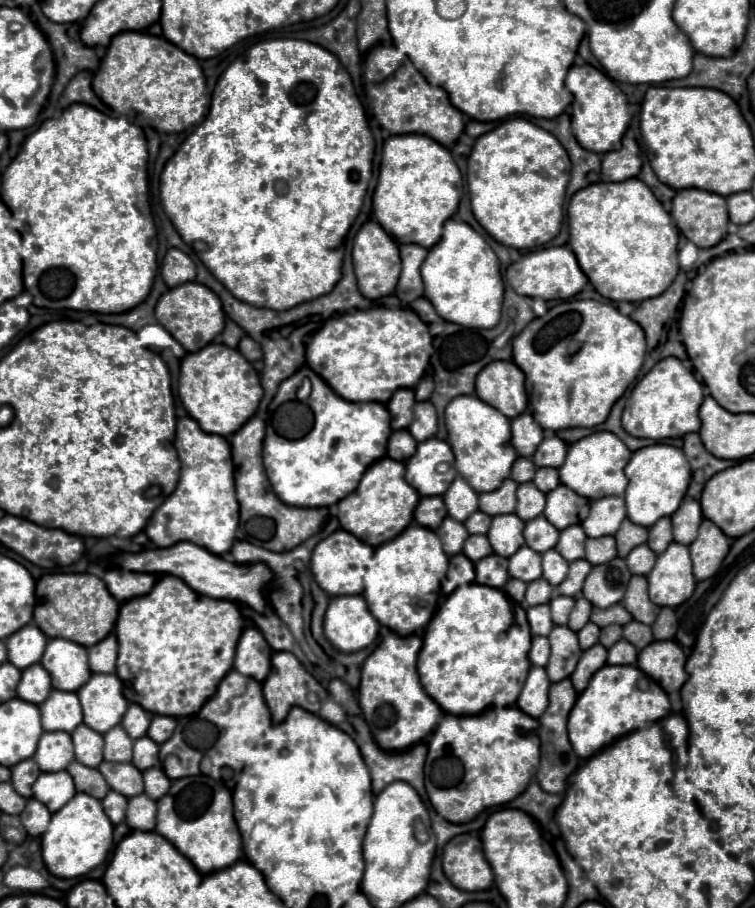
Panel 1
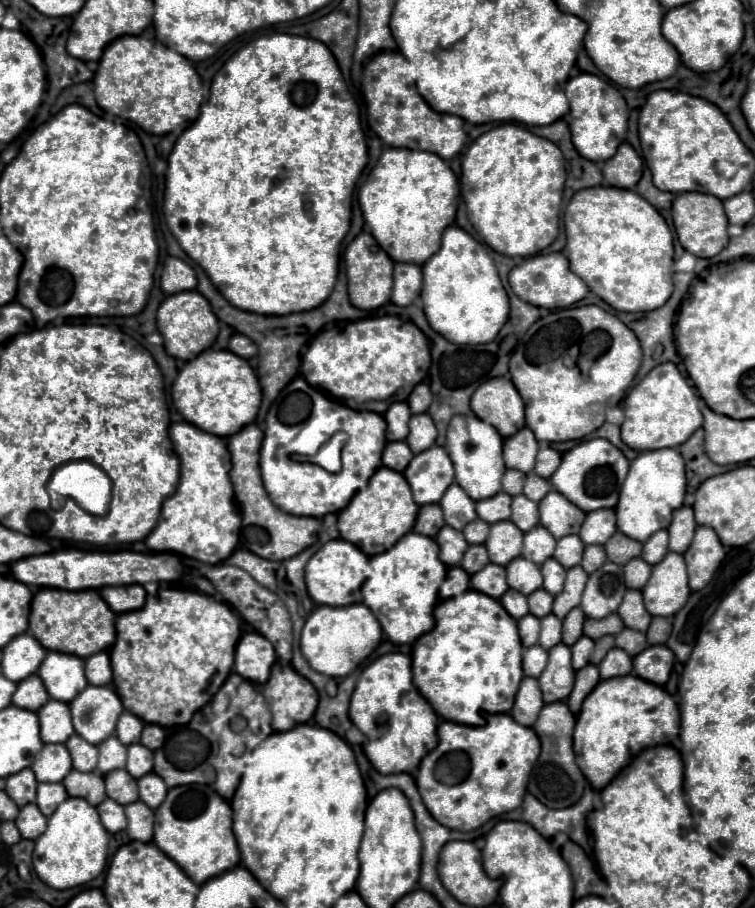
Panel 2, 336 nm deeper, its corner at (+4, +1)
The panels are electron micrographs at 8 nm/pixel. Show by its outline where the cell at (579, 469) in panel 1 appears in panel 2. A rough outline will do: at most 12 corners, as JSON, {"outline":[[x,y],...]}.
{"outline":[[604,438],[562,456],[550,484],[584,512],[614,508],[628,474]]}

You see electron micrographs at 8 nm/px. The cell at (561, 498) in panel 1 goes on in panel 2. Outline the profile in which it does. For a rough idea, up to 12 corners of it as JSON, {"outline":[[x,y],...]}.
{"outline":[[562,494],[540,504],[540,524],[562,538],[578,534],[586,514]]}

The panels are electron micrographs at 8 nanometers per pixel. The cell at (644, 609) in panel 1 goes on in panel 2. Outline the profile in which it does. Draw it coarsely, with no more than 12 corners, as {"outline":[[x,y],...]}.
{"outline":[[628,590],[618,608],[626,628],[646,632],[652,620],[640,590]]}

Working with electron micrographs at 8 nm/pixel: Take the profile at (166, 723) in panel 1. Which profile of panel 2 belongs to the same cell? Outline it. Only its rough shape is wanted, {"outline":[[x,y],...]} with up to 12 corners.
{"outline":[[144,726],[140,742],[150,750],[164,744],[162,726]]}

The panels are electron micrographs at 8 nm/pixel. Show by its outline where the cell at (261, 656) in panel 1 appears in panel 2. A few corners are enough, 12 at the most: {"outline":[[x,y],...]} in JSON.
{"outline":[[262,634],[238,642],[234,670],[254,684],[270,678],[276,652]]}

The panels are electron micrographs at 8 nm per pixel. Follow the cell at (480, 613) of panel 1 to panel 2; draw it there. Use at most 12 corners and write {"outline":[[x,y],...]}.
{"outline":[[466,590],[412,650],[448,722],[512,710],[522,642],[500,602]]}

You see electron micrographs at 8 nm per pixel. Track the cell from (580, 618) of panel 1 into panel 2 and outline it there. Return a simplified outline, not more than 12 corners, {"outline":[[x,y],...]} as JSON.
{"outline":[[570,610],[562,626],[562,644],[572,646],[582,636],[586,616]]}

